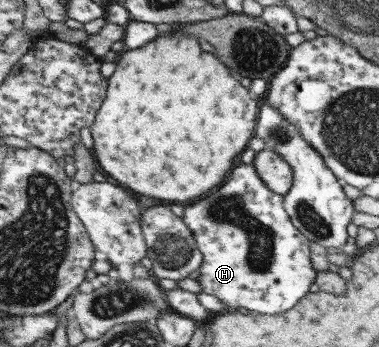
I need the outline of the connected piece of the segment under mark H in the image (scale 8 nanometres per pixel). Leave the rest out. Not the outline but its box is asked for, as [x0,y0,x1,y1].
[182,163,315,314]

